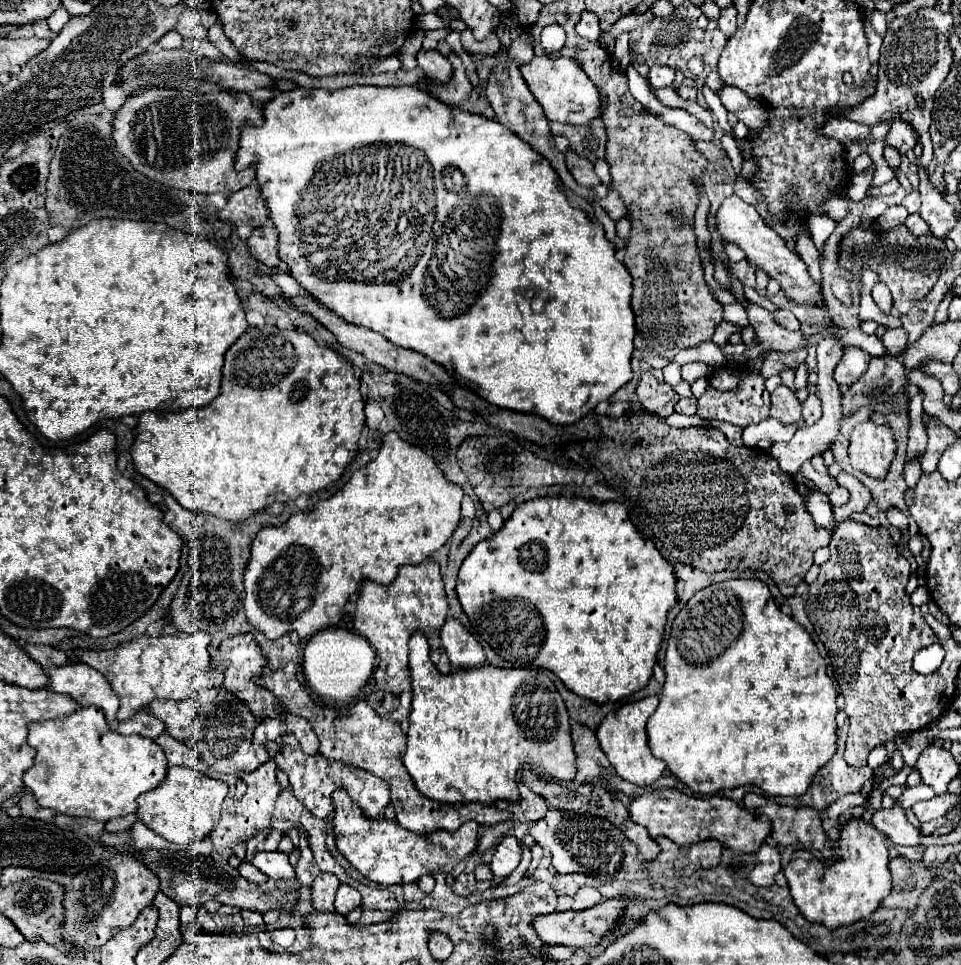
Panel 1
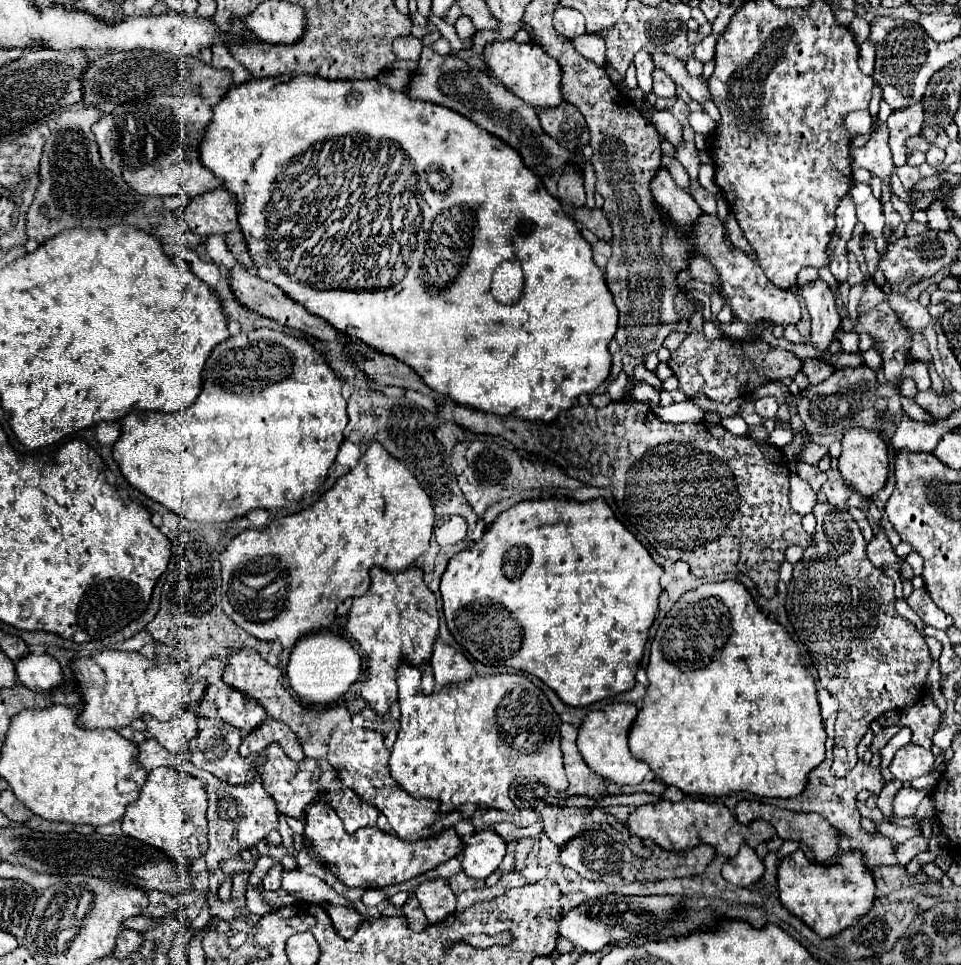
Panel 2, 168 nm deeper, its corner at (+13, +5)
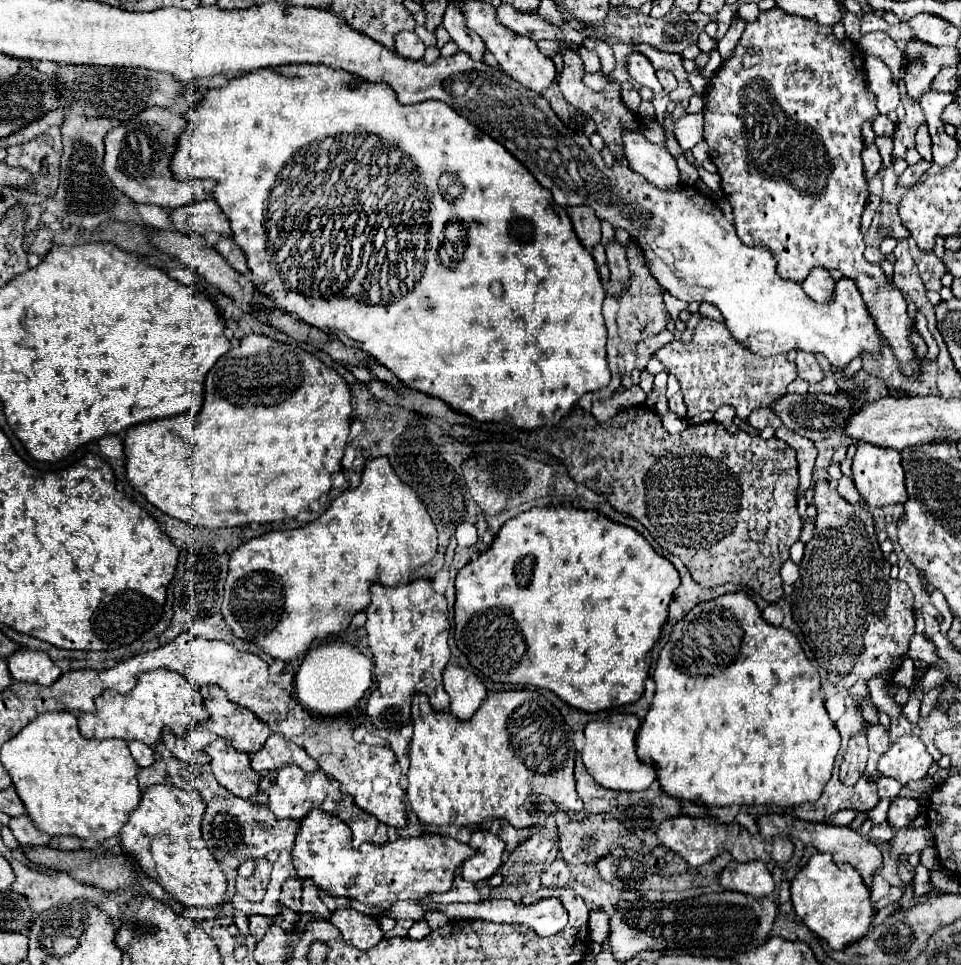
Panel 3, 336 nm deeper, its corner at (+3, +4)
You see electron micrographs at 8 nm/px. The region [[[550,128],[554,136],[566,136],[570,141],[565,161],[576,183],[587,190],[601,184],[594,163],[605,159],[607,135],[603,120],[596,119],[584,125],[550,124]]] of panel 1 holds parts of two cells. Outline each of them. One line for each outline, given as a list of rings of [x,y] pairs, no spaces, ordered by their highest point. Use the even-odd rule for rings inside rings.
[[[596,119],[584,125],[550,124],[550,128],[552,128],[551,134],[554,136],[566,136],[570,141],[569,148],[581,159],[590,160],[592,163],[595,163],[598,159],[605,159],[607,135],[603,120]]]
[[[569,149],[565,154],[566,167],[568,168],[576,183],[587,190],[592,190],[601,184],[600,177],[597,176],[594,163],[590,160],[581,159]]]

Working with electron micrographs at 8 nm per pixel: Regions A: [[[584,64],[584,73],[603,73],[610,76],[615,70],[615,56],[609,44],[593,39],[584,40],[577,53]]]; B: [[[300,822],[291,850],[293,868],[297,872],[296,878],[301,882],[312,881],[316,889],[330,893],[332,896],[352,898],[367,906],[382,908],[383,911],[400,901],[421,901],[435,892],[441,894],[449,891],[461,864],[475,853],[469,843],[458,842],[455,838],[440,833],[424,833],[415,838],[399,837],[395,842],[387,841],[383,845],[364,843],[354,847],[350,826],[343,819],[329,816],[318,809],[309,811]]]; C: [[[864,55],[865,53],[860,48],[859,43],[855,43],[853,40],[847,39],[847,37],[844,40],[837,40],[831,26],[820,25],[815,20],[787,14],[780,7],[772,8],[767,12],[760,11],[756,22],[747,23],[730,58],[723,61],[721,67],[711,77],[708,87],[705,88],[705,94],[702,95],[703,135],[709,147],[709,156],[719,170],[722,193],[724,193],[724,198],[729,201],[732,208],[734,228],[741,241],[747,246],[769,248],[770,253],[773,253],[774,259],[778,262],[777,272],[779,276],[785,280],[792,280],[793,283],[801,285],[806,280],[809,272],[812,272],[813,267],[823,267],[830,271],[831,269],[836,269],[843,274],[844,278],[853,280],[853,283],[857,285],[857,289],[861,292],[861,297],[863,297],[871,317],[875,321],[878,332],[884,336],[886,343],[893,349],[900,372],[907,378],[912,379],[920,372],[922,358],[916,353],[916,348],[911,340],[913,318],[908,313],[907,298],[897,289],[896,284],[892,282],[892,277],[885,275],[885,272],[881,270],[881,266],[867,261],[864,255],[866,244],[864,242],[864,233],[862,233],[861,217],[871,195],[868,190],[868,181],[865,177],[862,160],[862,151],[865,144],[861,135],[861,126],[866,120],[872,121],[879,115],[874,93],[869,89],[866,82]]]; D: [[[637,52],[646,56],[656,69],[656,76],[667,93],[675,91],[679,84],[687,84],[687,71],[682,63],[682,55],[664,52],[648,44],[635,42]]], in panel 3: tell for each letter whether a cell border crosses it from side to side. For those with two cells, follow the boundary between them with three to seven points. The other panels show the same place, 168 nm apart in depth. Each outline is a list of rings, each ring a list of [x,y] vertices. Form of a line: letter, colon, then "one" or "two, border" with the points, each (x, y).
A: two, border (583, 47), (597, 54), (601, 66), (600, 71)
B: one
C: one
D: two, border (656, 70), (660, 68), (668, 69), (679, 83)

